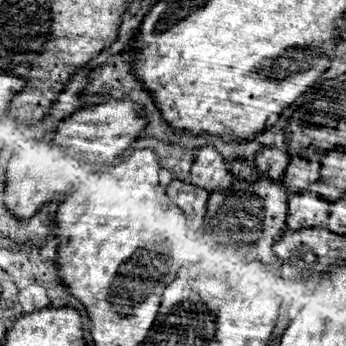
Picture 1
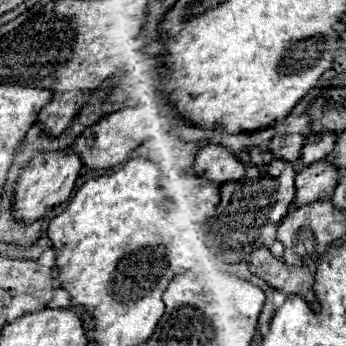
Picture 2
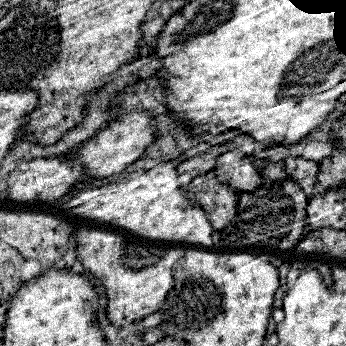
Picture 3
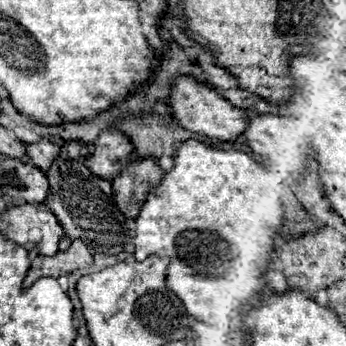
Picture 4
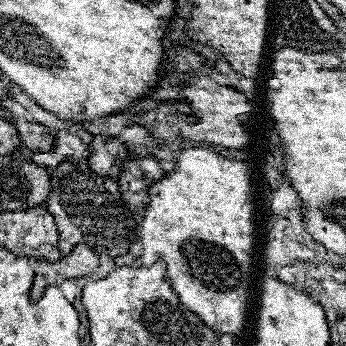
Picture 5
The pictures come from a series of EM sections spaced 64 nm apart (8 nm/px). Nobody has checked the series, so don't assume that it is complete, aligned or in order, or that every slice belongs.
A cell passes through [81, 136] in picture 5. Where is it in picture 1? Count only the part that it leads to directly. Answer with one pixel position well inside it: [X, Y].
[273, 162]

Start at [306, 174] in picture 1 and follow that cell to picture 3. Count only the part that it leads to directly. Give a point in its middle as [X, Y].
[336, 167]

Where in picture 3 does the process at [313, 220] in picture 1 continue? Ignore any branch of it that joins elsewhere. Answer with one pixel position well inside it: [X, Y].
[332, 210]

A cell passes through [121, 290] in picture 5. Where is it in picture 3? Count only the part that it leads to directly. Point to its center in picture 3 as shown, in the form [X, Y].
[221, 302]

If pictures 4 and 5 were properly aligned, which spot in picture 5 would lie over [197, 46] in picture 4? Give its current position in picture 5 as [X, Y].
[218, 51]

